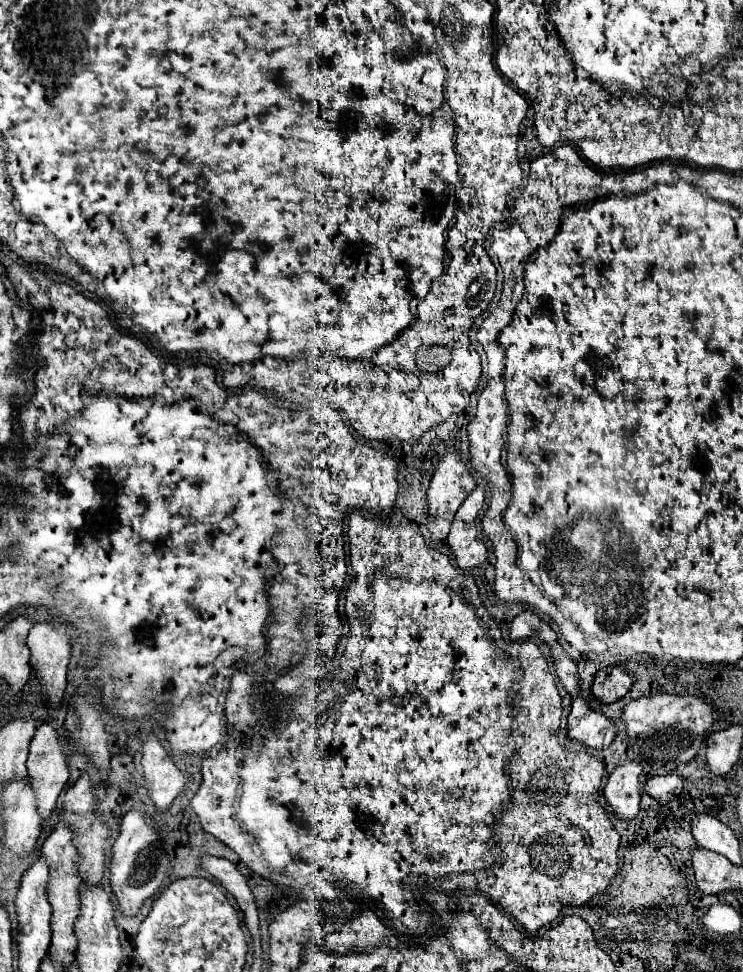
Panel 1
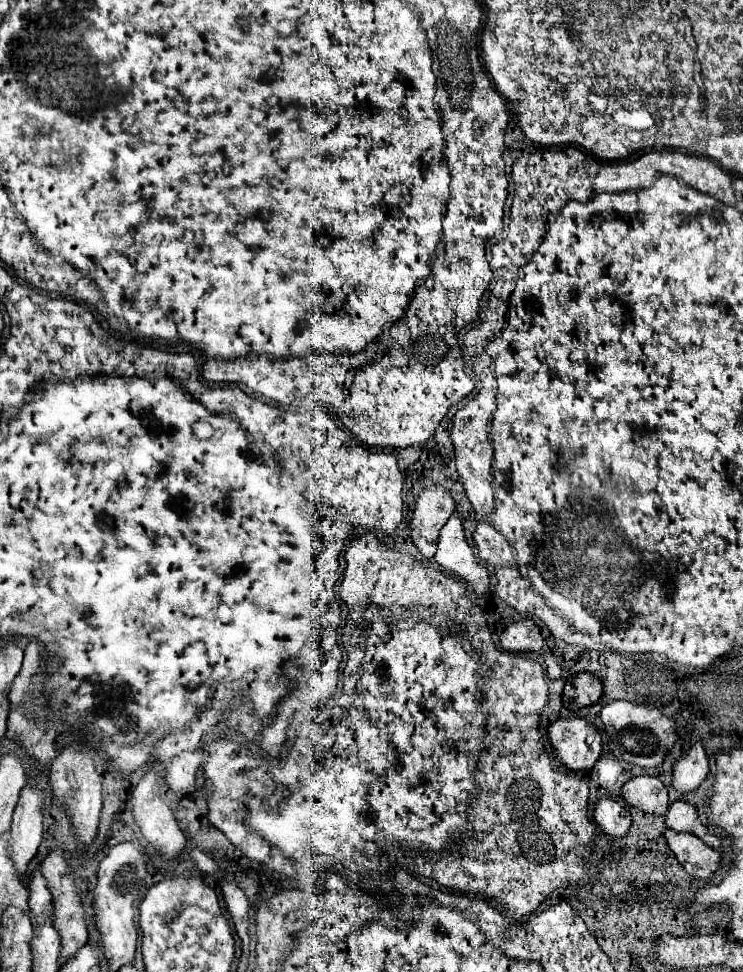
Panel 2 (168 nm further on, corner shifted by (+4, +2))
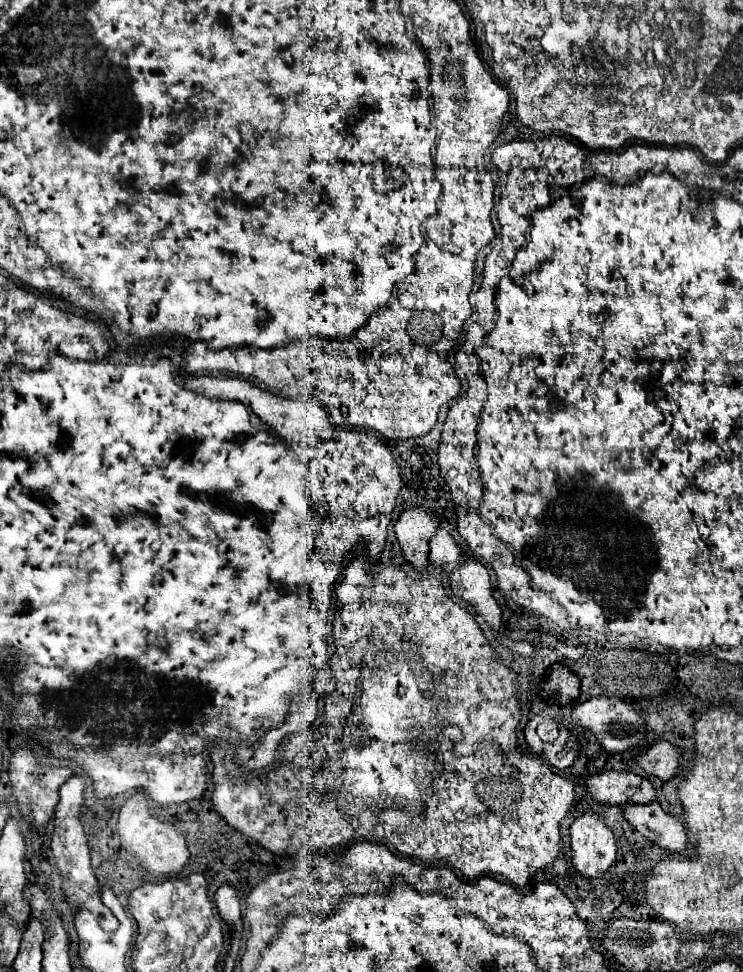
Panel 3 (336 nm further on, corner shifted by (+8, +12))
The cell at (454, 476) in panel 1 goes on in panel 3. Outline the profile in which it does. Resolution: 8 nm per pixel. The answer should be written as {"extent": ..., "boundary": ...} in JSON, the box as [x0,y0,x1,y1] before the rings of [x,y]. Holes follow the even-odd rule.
{"extent":[394,508,438,570],"boundary":[[[422,508],[408,510],[402,516],[394,526],[396,540],[400,542],[406,562],[416,570],[424,570],[428,566],[428,542],[436,534],[438,516]]]}

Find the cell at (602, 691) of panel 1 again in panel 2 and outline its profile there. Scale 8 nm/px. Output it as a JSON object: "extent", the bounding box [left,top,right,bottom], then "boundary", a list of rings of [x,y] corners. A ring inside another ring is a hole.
{"extent":[564,672,602,710],"boundary":[[[580,672],[566,680],[564,686],[564,706],[570,710],[580,710],[584,706],[592,706],[602,698],[602,680],[592,672]]]}

